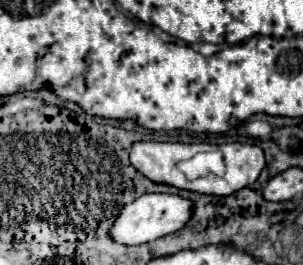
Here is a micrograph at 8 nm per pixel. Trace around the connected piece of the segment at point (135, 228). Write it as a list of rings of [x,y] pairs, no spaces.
[[[144,194],[134,202],[130,202],[128,206],[124,206],[124,210],[120,212],[120,216],[112,226],[112,238],[128,246],[154,242],[156,238],[182,230],[192,218],[192,214],[194,214],[194,202],[188,198],[182,198],[178,194]]]

